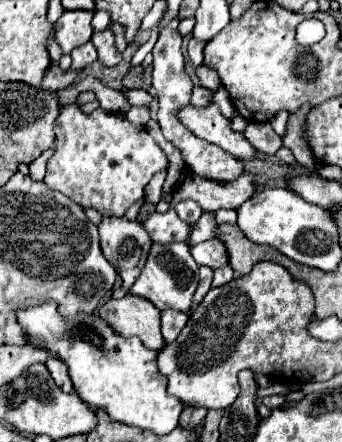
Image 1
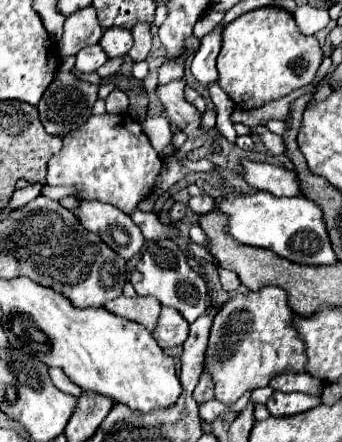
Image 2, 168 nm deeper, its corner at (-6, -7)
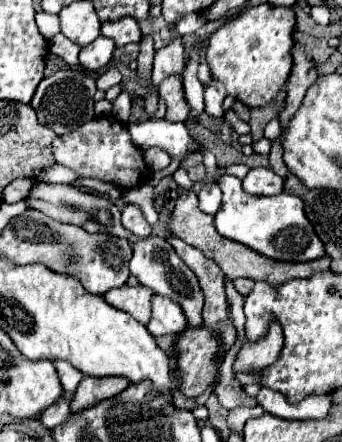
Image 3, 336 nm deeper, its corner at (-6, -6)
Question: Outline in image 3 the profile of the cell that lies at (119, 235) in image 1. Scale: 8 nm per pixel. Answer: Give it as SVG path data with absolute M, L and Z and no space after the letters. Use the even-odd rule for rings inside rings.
M38 184L36 188L32 188L30 196L26 198L26 204L30 208L44 212L46 216L50 216L54 220L60 220L66 224L76 224L76 226L84 228L86 232L104 232L104 234L112 234L118 238L126 238L126 240L132 238L132 234L128 234L128 230L124 230L124 226L120 222L120 210L116 204L112 204L104 196L82 192L68 184Z

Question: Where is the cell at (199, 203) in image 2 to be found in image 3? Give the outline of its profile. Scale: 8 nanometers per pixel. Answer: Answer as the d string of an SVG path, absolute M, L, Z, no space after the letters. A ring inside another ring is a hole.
M206 182L202 186L202 190L198 192L198 202L200 202L200 210L206 214L216 214L220 210L220 198L222 192L218 188L216 182Z

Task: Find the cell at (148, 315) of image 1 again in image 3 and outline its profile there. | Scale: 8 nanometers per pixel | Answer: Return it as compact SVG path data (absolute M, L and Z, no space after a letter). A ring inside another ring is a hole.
M124 284L122 288L108 290L104 294L104 298L106 298L106 302L110 306L132 314L138 322L142 322L142 324L150 322L150 314L152 314L152 290L148 290L144 286L130 288L128 284Z

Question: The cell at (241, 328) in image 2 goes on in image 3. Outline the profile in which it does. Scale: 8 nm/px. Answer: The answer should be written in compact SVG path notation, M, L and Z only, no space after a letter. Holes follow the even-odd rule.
M276 320L270 322L268 332L256 342L244 336L242 346L232 364L234 378L236 374L250 374L250 372L254 374L254 372L260 372L262 368L268 368L268 364L278 360L282 346L284 346L282 328Z

